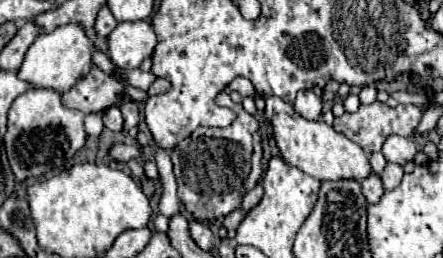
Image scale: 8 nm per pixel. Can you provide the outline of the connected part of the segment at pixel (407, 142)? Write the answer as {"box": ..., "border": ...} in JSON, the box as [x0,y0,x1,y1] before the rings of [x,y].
{"box":[383,135,417,165],"border":[[[389,135],[387,141],[383,143],[383,155],[389,163],[405,165],[415,159],[417,155],[417,145],[411,137],[401,137],[401,135]]]}

